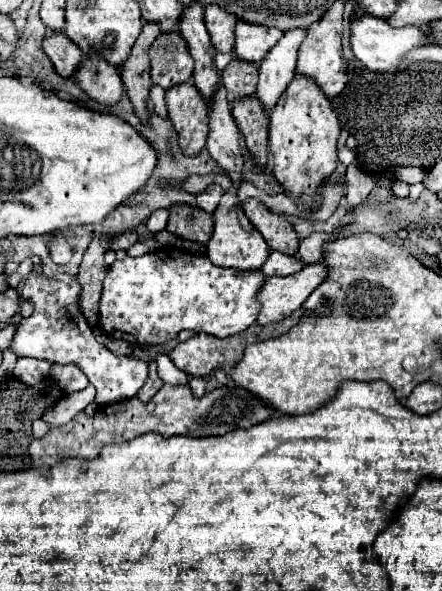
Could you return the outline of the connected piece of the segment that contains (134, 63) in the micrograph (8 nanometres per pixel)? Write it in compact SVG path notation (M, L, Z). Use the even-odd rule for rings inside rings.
M147 22L143 26L143 32L139 34L133 52L129 56L129 60L123 64L121 68L121 78L127 90L127 96L133 104L135 114L147 122L151 112L147 108L147 100L149 100L149 90L151 90L151 78L149 78L149 46L153 44L153 40L159 36L159 26Z

